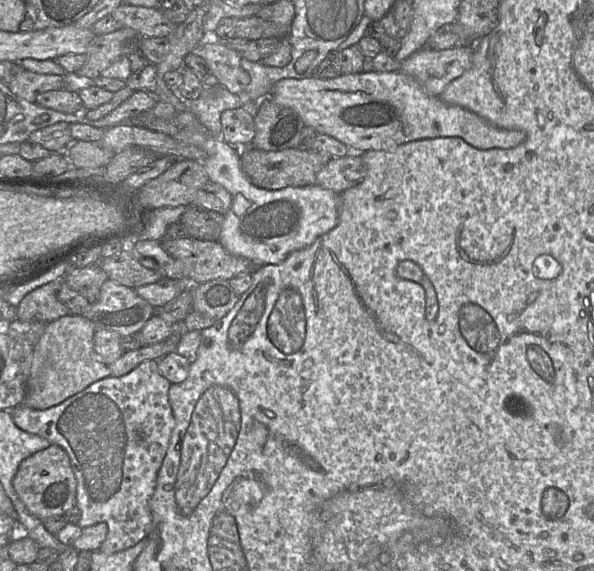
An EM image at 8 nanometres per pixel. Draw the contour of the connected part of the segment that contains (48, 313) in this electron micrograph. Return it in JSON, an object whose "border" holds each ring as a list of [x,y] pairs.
{"border":[[[57,279],[26,294],[17,306],[16,318],[49,323],[70,314],[67,306],[56,297],[57,288],[64,282],[64,279]]]}

